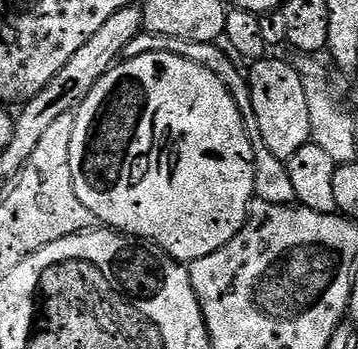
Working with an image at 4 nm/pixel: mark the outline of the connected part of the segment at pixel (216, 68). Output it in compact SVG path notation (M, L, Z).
M146 32L138 34L133 40L129 40L125 54L127 58L136 58L142 54L152 54L154 50L166 49L170 54L180 54L182 58L192 58L197 64L209 68L209 72L216 74L226 84L228 92L235 98L237 108L241 112L253 148L253 156L255 157L255 198L260 202L268 202L269 204L292 205L295 202L295 193L293 192L293 184L289 180L286 161L273 156L273 152L269 152L268 146L265 145L265 139L261 136L261 128L257 128L257 112L253 112L253 96L251 95L251 84L248 75L244 71L242 74L235 67L236 59L222 45L213 42L197 44L193 40L169 41L163 34L149 34Z

